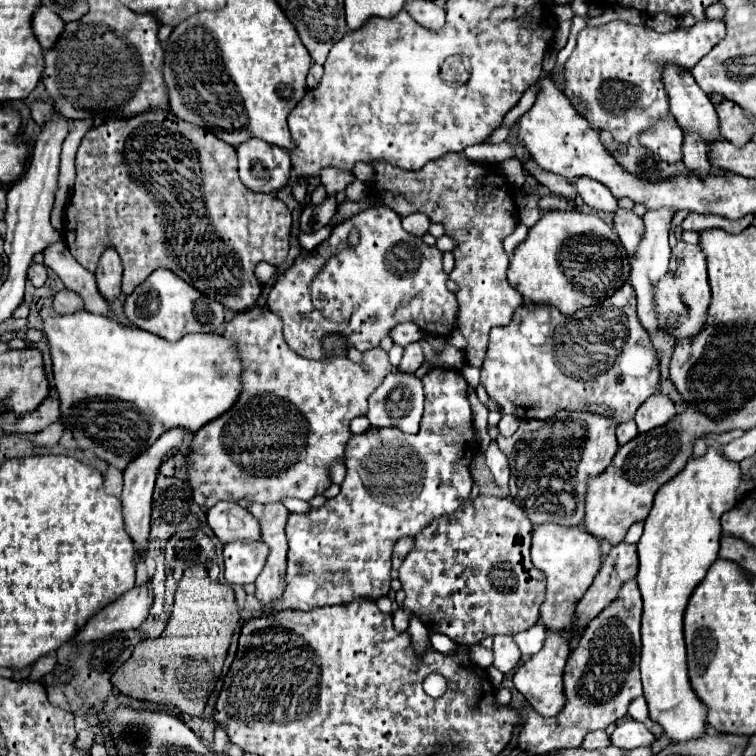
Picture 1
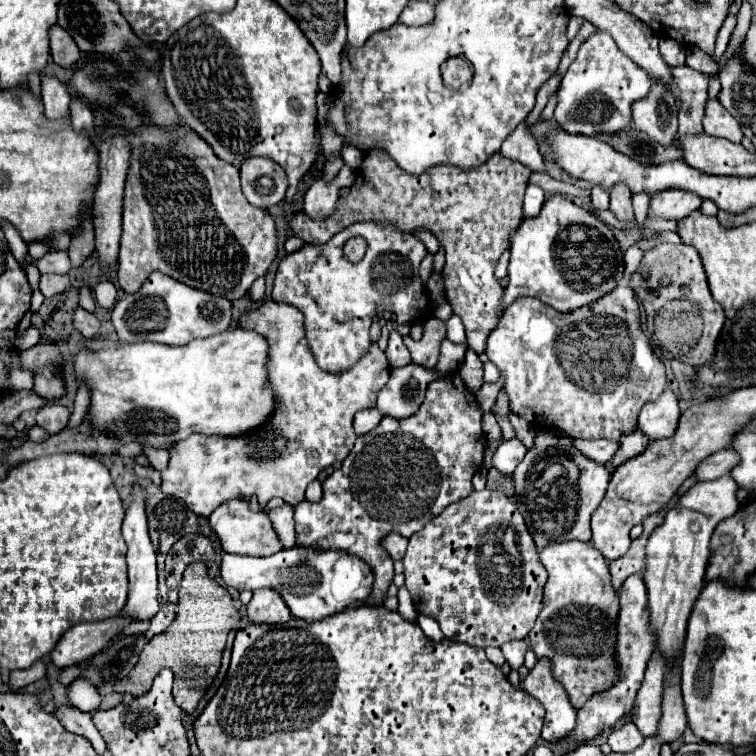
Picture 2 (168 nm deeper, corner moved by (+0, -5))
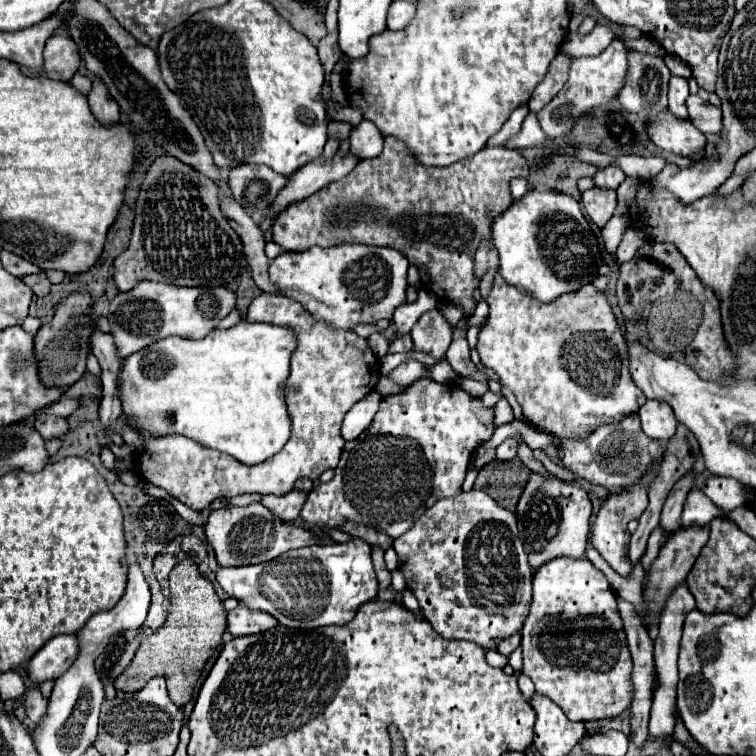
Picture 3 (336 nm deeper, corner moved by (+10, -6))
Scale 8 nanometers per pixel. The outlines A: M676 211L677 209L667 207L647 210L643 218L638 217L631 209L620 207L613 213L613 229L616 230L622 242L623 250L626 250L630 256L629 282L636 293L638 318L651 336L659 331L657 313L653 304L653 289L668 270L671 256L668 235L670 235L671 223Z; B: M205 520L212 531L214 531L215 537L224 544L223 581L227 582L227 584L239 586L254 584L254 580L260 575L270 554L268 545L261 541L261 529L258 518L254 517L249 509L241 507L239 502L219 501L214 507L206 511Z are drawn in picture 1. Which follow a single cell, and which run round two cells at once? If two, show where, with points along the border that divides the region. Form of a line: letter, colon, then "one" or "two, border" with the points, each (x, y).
A: two, border (643, 218), (643, 234), (630, 256)
B: two, border (260, 541), (241, 539), (227, 542), (224, 545)

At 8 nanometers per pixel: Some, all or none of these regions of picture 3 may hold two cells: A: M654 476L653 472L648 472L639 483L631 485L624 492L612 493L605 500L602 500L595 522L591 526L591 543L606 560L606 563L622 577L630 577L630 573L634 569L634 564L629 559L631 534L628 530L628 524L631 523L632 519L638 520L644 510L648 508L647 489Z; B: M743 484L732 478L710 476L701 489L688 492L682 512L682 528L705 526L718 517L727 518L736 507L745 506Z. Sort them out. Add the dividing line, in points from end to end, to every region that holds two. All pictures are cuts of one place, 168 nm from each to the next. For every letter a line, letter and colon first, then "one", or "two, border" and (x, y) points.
A: one
B: two, border (701, 489), (722, 511), (722, 516)

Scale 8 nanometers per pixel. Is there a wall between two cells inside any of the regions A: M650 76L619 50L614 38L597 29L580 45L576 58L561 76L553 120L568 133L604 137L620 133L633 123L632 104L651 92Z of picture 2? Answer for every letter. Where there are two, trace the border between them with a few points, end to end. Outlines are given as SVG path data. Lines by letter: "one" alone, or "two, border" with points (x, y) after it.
A: one

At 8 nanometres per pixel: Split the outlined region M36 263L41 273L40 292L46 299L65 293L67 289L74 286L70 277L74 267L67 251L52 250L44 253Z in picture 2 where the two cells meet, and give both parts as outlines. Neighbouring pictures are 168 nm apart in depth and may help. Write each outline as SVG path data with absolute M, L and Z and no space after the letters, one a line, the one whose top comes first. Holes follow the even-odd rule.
M52 250L44 253L44 256L36 261L41 274L71 275L74 267L70 262L68 252L64 250Z
M41 274L39 279L40 292L46 299L65 293L67 289L73 287L72 279L69 275Z

